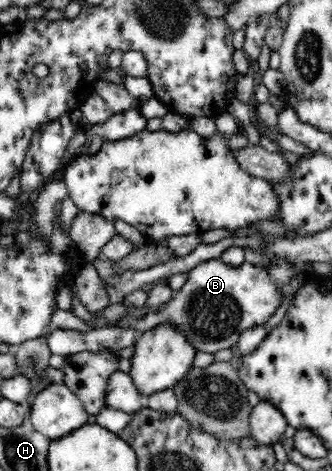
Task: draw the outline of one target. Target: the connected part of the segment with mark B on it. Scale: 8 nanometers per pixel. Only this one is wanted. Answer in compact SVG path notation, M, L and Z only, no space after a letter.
M218 258L207 259L187 273L181 289L174 291L157 313L141 319L120 319L113 324L135 326L139 335L157 325L168 325L182 333L196 351L214 354L235 344L244 329L267 321L280 307L281 301L283 298L269 280L266 268L254 267L246 262L241 266L231 266Z

